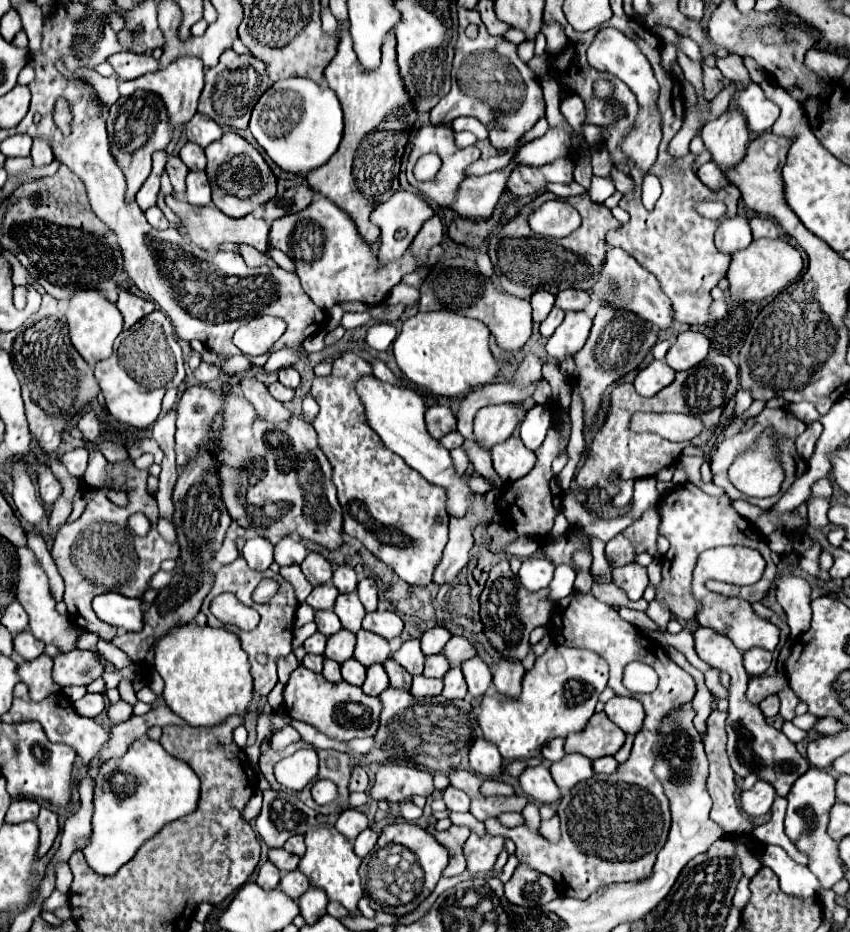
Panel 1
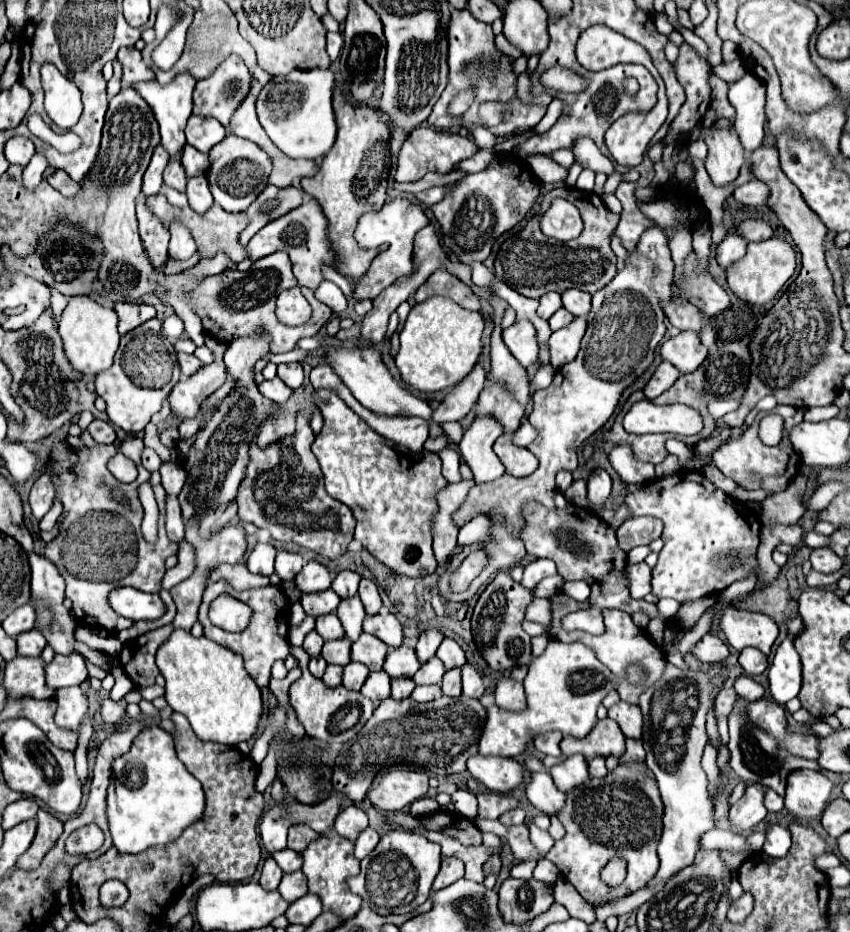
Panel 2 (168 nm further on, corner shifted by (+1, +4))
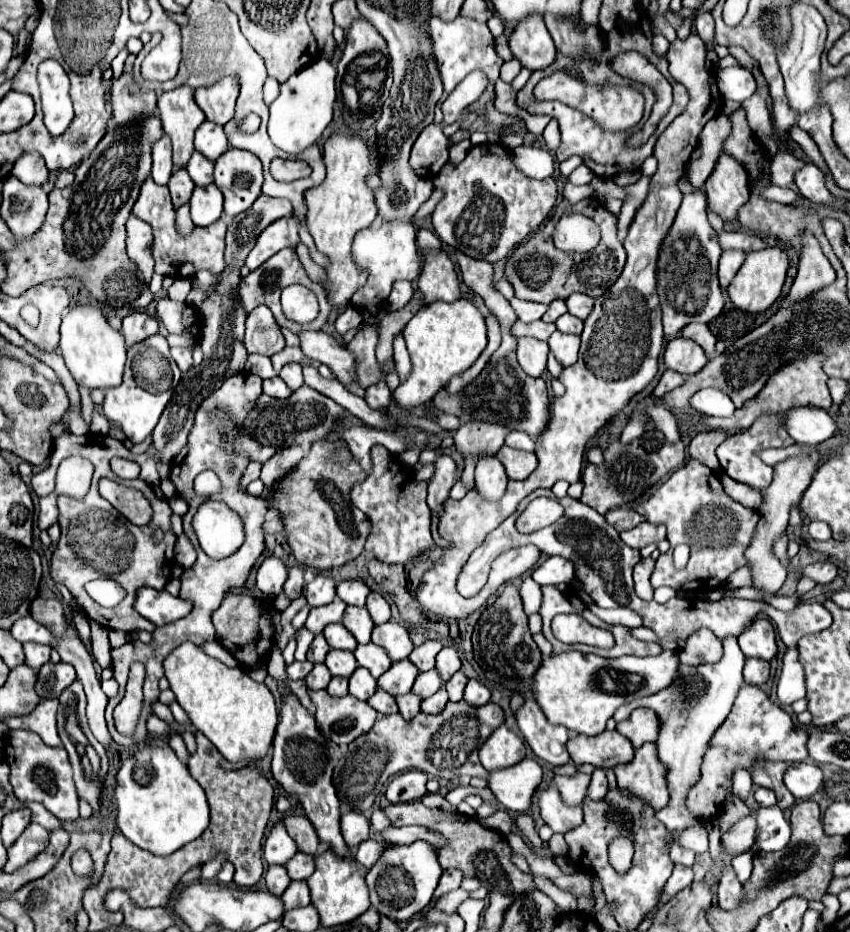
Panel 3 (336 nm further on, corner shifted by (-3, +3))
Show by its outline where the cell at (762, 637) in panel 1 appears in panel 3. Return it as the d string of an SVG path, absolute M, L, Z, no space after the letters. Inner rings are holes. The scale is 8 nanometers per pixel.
M756 619L740 637L740 649L746 657L770 661L776 655L776 635L768 619Z

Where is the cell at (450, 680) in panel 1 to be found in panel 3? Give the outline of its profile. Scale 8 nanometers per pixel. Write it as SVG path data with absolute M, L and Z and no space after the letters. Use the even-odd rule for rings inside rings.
M458 671L458 673L452 675L452 679L444 685L446 691L448 691L448 695L450 695L450 701L460 701L462 699L466 683L468 683L468 677L462 671Z

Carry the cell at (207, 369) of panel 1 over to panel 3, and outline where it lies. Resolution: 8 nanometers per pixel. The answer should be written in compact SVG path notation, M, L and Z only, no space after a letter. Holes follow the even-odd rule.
M174 347L174 349L170 349L170 355L172 355L172 359L176 361L176 365L182 373L186 373L192 367L192 351L190 349Z

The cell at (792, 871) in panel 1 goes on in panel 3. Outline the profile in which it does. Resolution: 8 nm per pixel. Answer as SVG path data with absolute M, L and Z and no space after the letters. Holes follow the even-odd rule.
M760 807L758 813L758 837L760 851L780 851L790 841L790 823L784 819L780 807Z

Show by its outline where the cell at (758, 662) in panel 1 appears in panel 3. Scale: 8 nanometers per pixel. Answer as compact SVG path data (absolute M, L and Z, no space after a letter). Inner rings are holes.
M746 659L744 681L748 685L764 685L770 677L770 663L762 659Z

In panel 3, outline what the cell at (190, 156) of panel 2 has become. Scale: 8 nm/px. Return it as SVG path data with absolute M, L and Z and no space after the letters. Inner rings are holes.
M194 151L194 155L192 155L186 171L190 173L192 181L194 181L198 187L206 187L206 185L214 183L214 177L212 177L212 173L214 173L214 163L212 163L210 159L206 159L204 155L200 155L198 151Z

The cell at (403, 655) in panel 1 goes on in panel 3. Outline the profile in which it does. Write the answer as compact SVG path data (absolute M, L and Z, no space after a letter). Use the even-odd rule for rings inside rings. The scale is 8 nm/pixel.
M404 659L404 661L392 663L392 667L378 679L378 689L384 689L394 697L410 693L416 675L418 675L418 669L412 665L412 661Z

